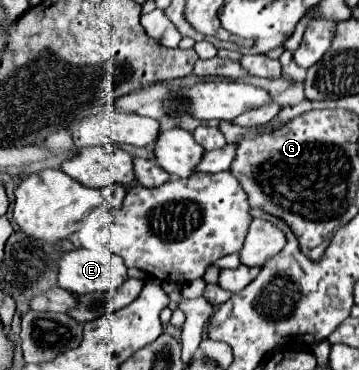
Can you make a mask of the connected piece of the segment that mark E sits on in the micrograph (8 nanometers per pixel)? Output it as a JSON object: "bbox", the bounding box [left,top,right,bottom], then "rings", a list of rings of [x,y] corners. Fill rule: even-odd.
{"bbox":[59,207,127,294],"rings":[[[98,207],[90,212],[89,216],[85,216],[84,223],[85,227],[79,231],[81,231],[81,237],[85,237],[87,246],[63,254],[59,262],[59,286],[73,294],[113,292],[127,280],[127,266],[107,246],[109,227],[106,227],[106,218],[102,218],[102,208]]]}

